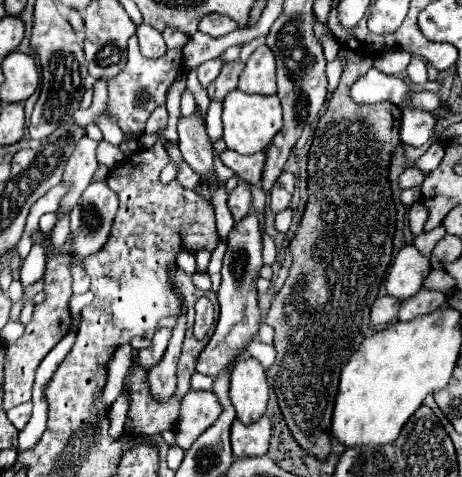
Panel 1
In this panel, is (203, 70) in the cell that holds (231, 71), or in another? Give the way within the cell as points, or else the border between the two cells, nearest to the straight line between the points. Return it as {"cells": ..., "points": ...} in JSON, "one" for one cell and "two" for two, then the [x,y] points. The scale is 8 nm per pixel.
{"cells":"two","points":[[208,88],[209,84],[212,84],[214,82],[214,79],[216,79],[216,77],[218,77],[218,75],[220,74],[223,63]]}

